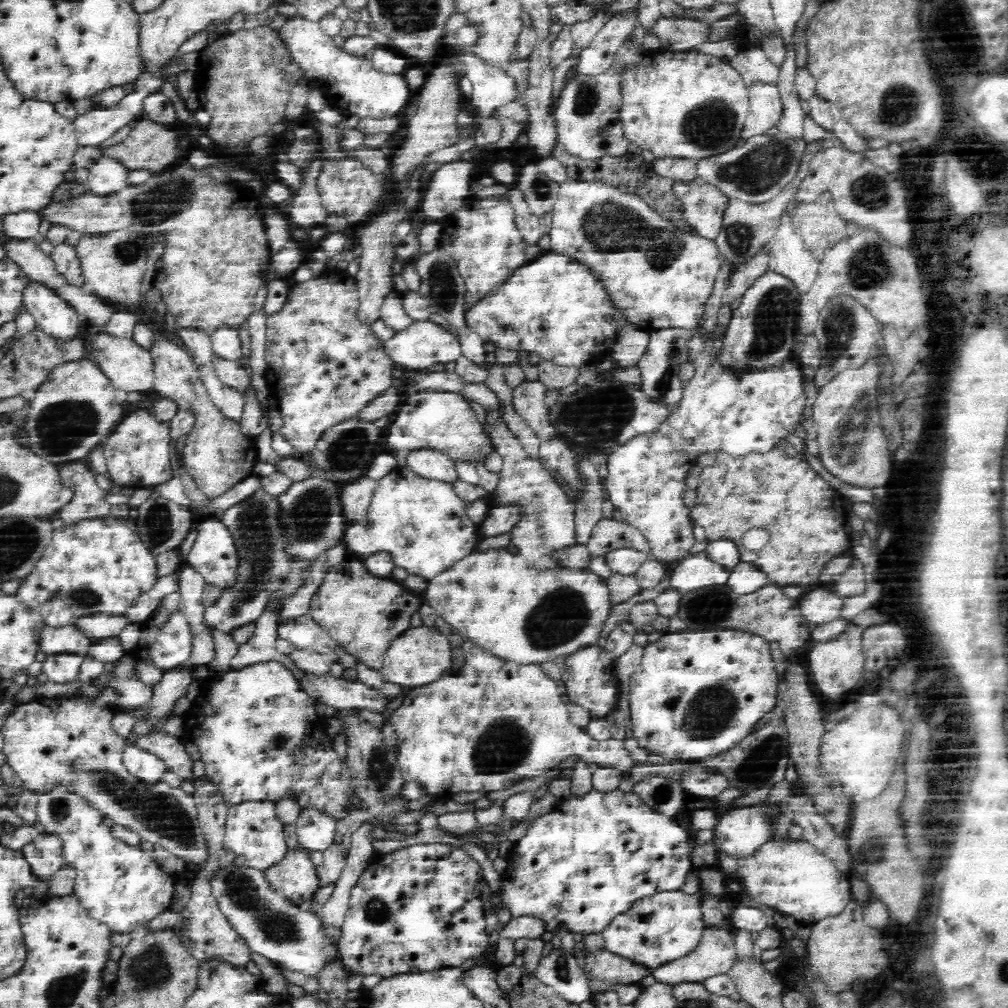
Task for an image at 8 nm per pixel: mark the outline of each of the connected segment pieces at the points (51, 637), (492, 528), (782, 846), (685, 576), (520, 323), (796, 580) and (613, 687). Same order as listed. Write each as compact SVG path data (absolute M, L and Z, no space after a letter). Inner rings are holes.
M73 624L62 628L46 625L40 634L40 651L46 655L76 654L86 657L92 643L93 641Z
M518 505L492 506L488 518L479 525L480 536L491 537L512 532L512 528L516 528L517 522L520 522L520 516L522 516L522 507Z
M775 837L774 840L760 846L760 850L756 854L752 854L750 858L738 860L738 870L736 870L734 878L744 885L745 893L752 897L752 901L756 905L765 905L774 910L780 910L780 913L784 916L792 916L800 925L810 926L824 917L836 916L846 908L848 902L852 901L848 880L836 870L834 863L829 858L820 854L806 840L792 841L786 837Z
M704 551L680 561L669 577L670 588L680 594L712 585L726 585L729 572L720 564L708 561Z
M544 254L538 260L521 266L498 288L486 293L472 308L468 308L463 319L469 330L484 343L491 342L494 347L517 352L538 353L540 358L554 364L578 368L588 364L609 365L608 354L616 338L617 326L628 323L622 313L612 307L596 277L575 260L568 260L564 254Z
M782 440L770 454L750 452L746 456L738 456L738 460L732 460L727 454L718 452L715 458L712 468L702 470L697 488L697 504L689 512L690 520L704 528L707 541L731 540L739 550L741 562L756 564L758 570L780 588L806 586L814 582L832 558L850 552L850 538L846 532L848 509L842 510L847 499L804 462L806 459L792 443ZM752 528L762 528L770 534L770 542L756 552L746 550L742 544L744 534Z
M598 644L576 650L569 655L565 664L565 673L561 676L566 686L565 701L572 702L590 712L590 718L606 718L610 710L615 710L618 704L618 679L613 668L614 659Z

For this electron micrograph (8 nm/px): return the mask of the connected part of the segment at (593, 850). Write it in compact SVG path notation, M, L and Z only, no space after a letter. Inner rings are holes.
M592 788L588 790L584 796L571 796L567 799L560 799L557 805L550 813L544 814L541 817L536 817L536 820L526 828L524 836L520 837L514 845L506 847L504 853L507 859L506 869L499 874L498 892L492 892L488 896L488 900L484 896L480 896L480 901L483 904L490 904L492 912L498 914L498 910L507 910L509 918L516 920L522 916L529 916L534 920L539 920L543 926L544 936L551 938L556 936L556 932L570 932L574 936L588 936L588 934L600 934L604 928L608 928L608 924L620 914L628 912L630 908L641 899L646 899L650 896L659 893L670 893L680 891L682 885L686 882L686 876L690 872L696 872L696 869L690 860L690 854L695 847L693 841L693 834L690 831L684 830L675 819L666 817L664 814L656 813L654 809L650 808L644 801L640 799L633 791L622 792L622 790L612 790L612 792L599 792Z

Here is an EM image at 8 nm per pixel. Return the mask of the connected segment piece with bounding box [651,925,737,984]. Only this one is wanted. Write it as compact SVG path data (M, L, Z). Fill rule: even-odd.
M716 925L704 926L701 932L700 940L697 940L696 946L687 952L684 956L676 960L661 964L658 968L652 969L651 974L657 982L664 984L680 984L684 981L701 983L706 978L725 973L736 960L737 954L731 931L718 928Z

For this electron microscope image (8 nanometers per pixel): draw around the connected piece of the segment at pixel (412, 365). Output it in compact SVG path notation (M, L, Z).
M416 321L403 332L395 333L392 338L383 343L384 353L393 364L401 369L422 370L435 363L447 364L454 362L462 355L460 340L453 331L446 330L433 321Z

